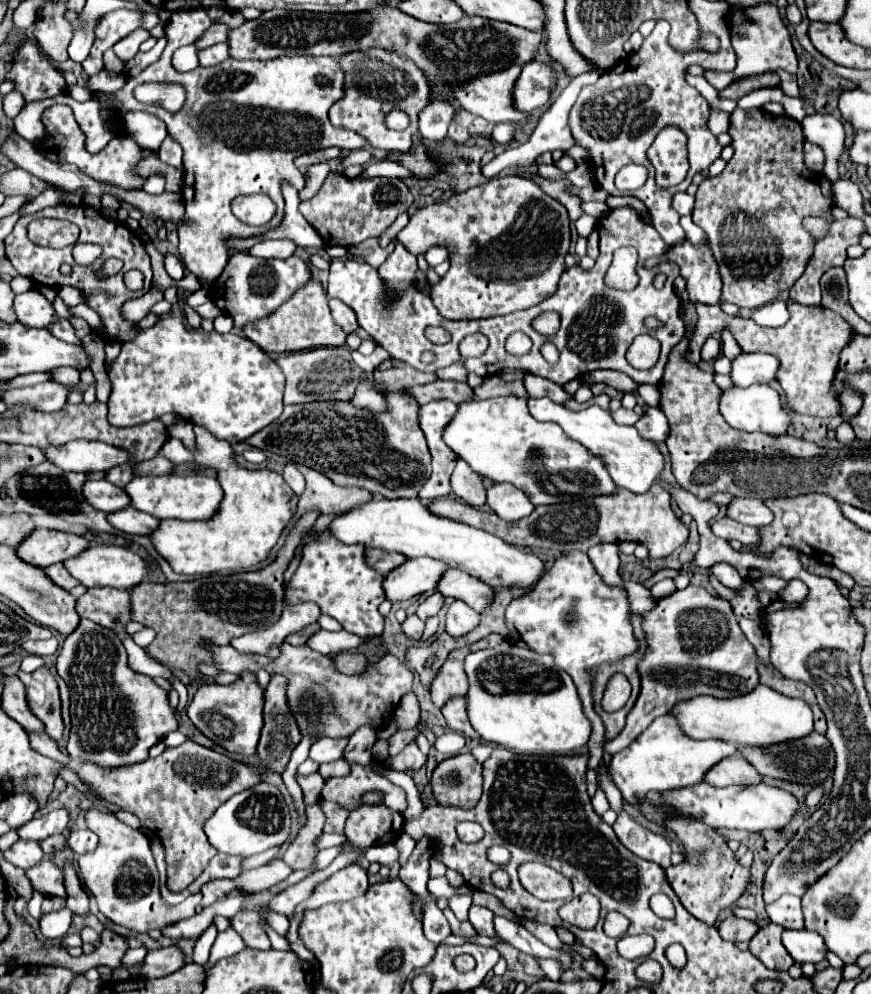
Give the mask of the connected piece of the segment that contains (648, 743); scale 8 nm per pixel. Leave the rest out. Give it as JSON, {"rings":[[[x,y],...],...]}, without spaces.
{"rings":[[[671,715],[657,717],[627,749],[615,753],[609,761],[609,777],[621,791],[623,799],[635,805],[647,791],[667,791],[689,787],[703,781],[705,771],[727,755],[737,755],[735,743],[725,741],[695,741],[687,739]]]}

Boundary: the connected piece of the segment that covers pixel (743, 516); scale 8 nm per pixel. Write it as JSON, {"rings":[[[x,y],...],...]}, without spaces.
{"rings":[[[733,497],[733,501],[727,505],[727,517],[753,527],[763,527],[773,521],[773,513],[765,507],[761,499],[743,499],[743,497]]]}

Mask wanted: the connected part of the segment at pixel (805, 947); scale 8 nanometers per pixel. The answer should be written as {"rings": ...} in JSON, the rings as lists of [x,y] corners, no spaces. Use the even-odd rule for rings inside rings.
{"rings":[[[801,929],[801,931],[783,931],[783,945],[787,953],[797,963],[819,963],[825,959],[825,943],[821,941],[821,935]]]}

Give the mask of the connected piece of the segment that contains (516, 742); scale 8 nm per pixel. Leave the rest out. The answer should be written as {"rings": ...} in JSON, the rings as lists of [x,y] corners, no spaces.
{"rings":[[[503,641],[497,647],[469,653],[465,657],[465,673],[469,679],[469,691],[465,695],[467,717],[483,741],[503,745],[513,753],[577,755],[585,751],[591,733],[591,723],[581,709],[573,679],[555,665],[553,655],[541,655],[525,645]]]}

